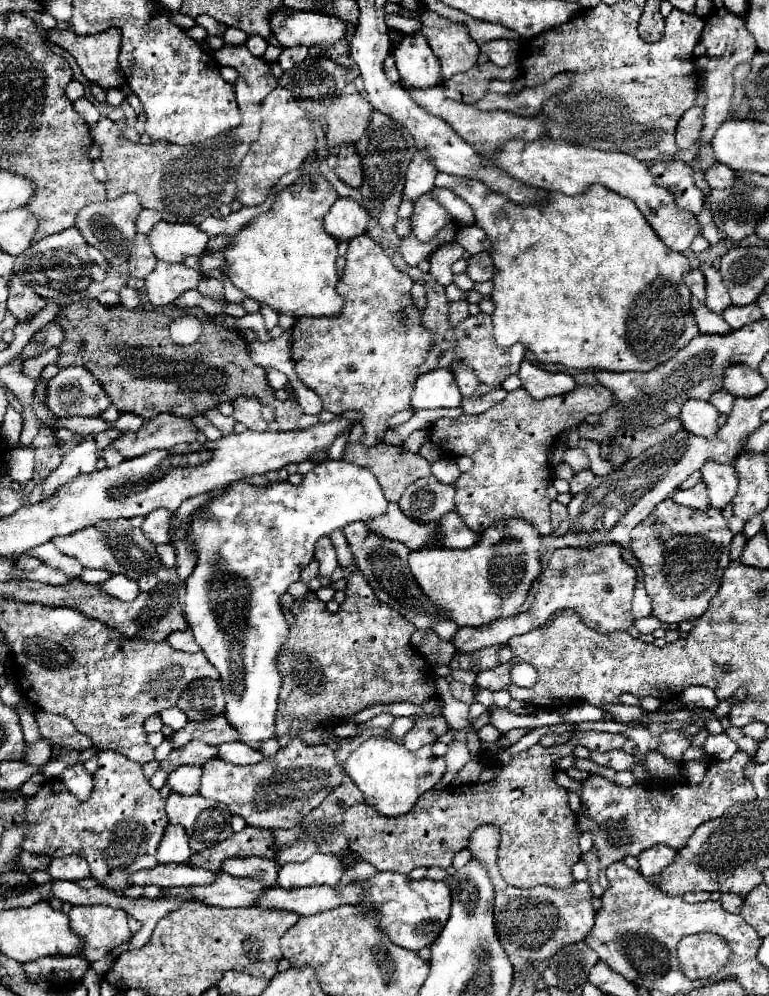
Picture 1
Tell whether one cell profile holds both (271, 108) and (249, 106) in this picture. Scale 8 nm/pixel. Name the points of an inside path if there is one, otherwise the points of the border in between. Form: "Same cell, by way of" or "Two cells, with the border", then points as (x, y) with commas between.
Two cells, with the border (236, 185), (238, 167), (242, 159), (248, 154), (250, 145), (258, 138), (260, 132), (262, 101), (278, 86)

